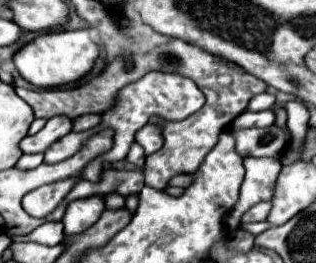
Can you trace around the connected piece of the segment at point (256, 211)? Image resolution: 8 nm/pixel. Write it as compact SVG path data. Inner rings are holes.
M265 201L265 203L259 203L259 205L253 205L249 211L243 213L241 221L243 223L253 223L253 221L265 221L267 215L269 215L269 209L271 209L271 203Z

